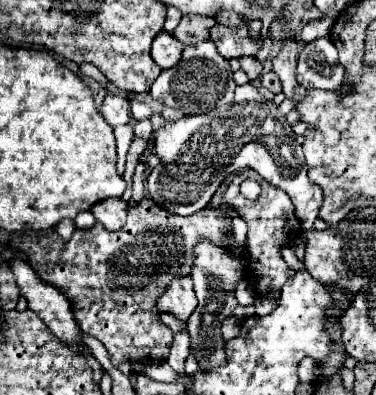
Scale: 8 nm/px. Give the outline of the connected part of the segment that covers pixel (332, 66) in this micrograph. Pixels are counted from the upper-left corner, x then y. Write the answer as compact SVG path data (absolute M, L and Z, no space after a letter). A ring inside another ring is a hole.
M326 36L316 38L302 48L296 78L304 88L320 88L336 94L352 92L352 84L346 80L346 70L338 60L338 50Z

